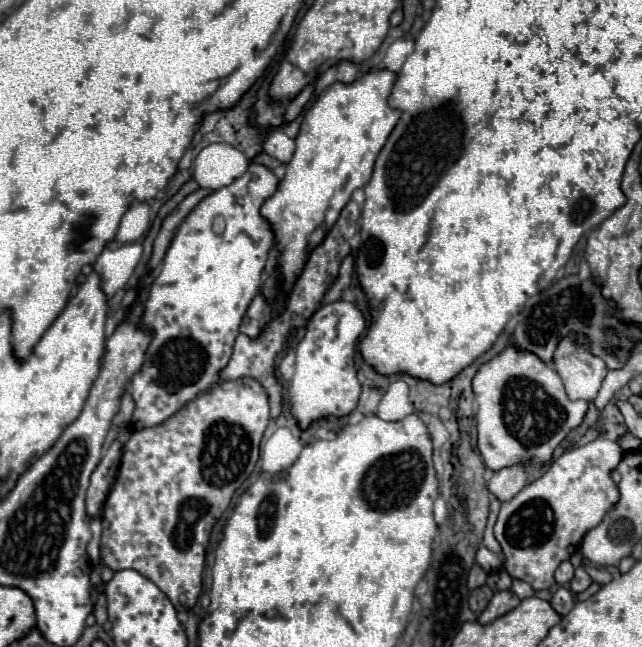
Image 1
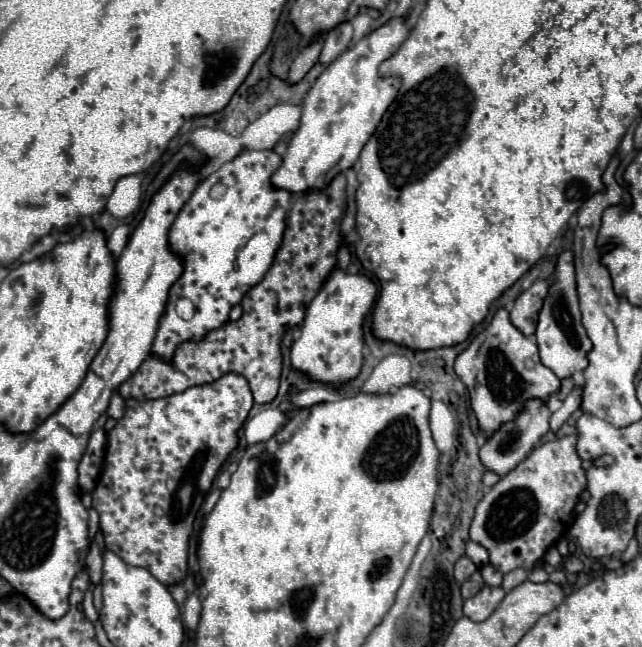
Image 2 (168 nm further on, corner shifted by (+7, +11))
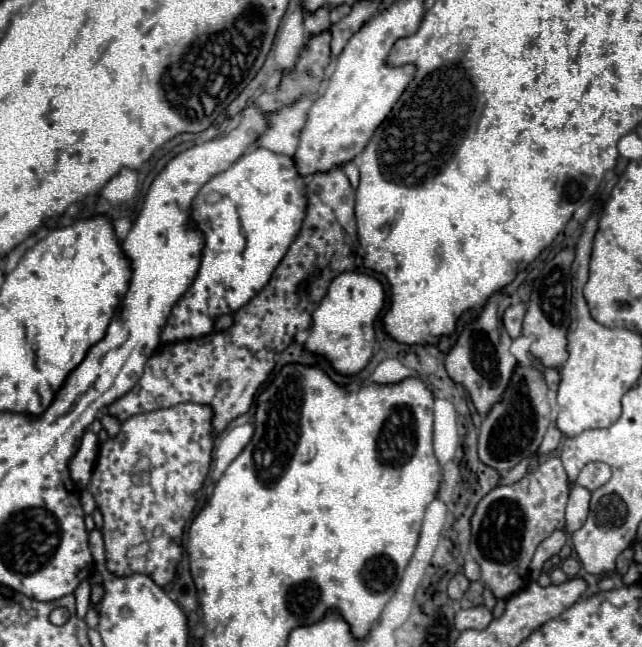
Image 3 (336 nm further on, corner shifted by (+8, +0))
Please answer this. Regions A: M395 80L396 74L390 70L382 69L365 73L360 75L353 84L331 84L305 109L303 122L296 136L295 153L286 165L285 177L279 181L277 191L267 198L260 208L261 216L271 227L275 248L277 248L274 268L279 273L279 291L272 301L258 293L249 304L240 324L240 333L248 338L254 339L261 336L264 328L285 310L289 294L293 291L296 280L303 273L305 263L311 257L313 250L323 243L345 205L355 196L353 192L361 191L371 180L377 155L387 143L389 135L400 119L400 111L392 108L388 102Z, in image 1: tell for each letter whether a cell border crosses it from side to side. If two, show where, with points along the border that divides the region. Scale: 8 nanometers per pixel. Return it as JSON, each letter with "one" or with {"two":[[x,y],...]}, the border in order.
{"A":"one"}

